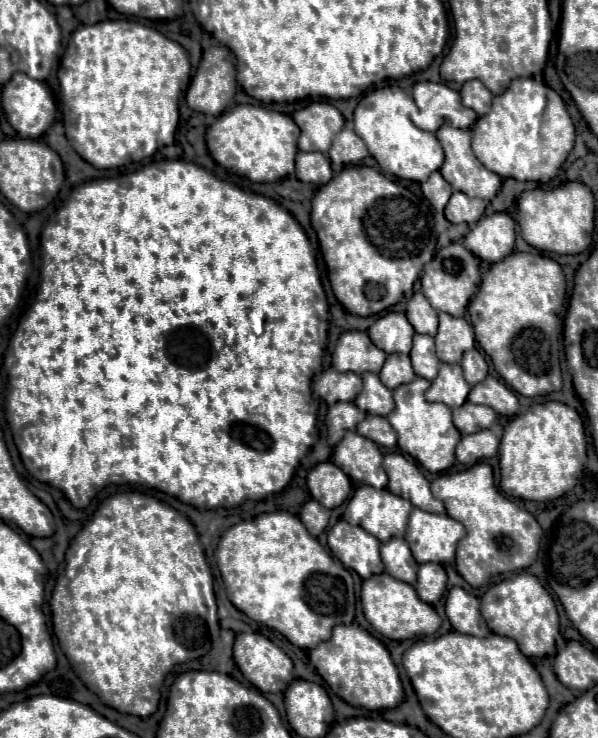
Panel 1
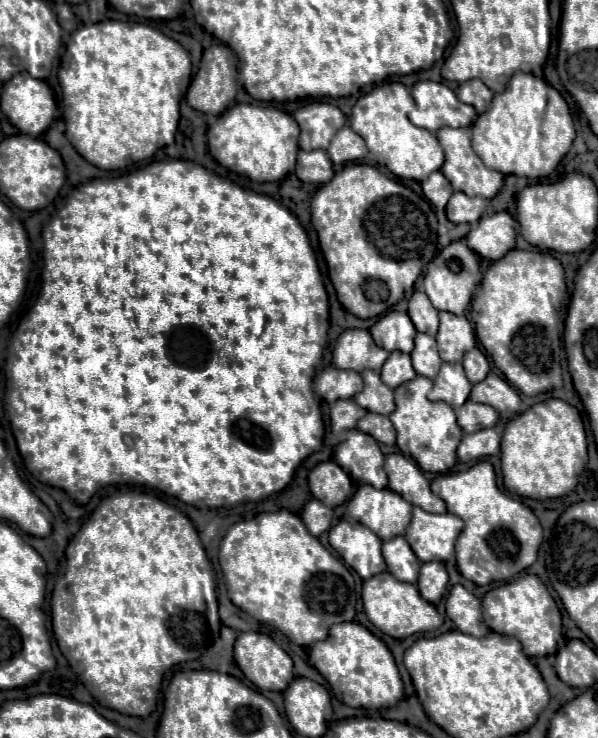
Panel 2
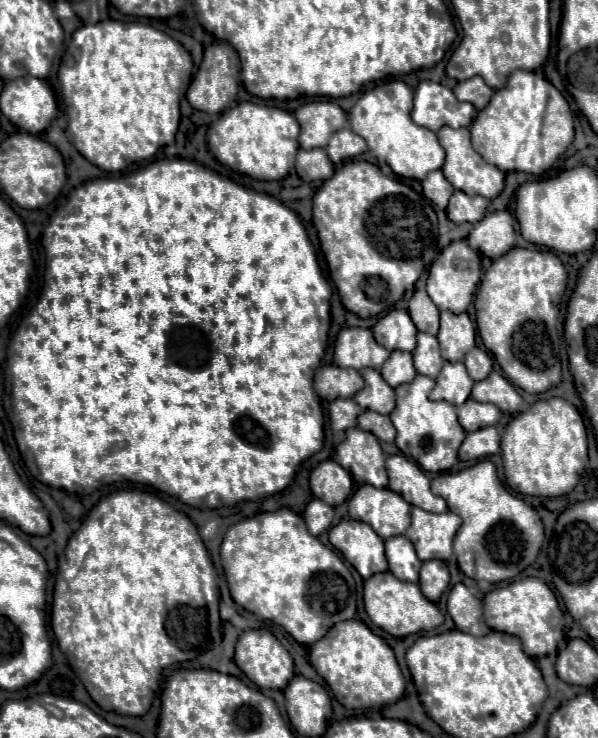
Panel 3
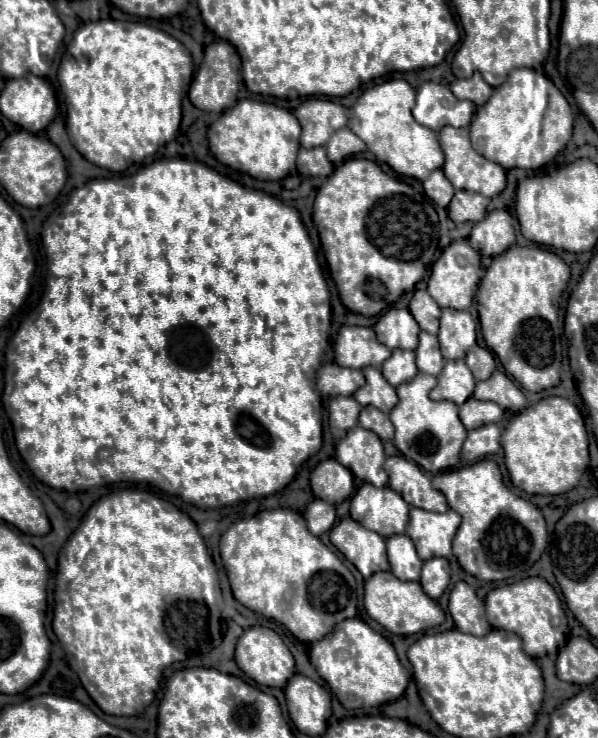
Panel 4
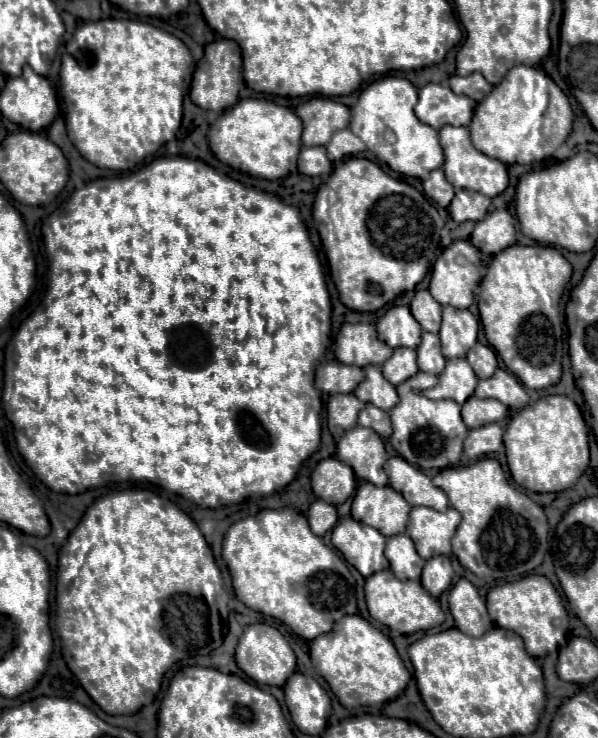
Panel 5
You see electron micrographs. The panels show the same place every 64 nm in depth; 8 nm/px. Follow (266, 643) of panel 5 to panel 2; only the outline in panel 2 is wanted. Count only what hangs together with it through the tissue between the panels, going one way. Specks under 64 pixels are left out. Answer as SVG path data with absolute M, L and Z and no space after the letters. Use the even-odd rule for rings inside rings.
M262 632L238 634L234 660L244 676L260 690L284 692L294 678L292 658Z

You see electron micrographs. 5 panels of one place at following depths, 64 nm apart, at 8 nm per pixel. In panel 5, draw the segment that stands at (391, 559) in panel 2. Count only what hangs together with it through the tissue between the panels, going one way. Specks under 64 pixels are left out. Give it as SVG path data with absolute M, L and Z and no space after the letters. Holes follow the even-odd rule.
M396 534L388 538L386 558L398 580L420 580L424 560L418 556L412 538L406 534Z

